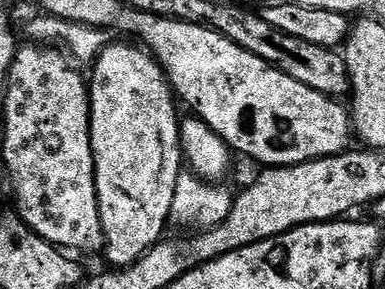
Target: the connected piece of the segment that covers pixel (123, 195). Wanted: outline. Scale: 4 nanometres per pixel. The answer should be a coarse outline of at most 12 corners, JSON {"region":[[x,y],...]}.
{"region":[[109,44],[88,81],[104,257],[163,240],[184,169],[149,52]]}

